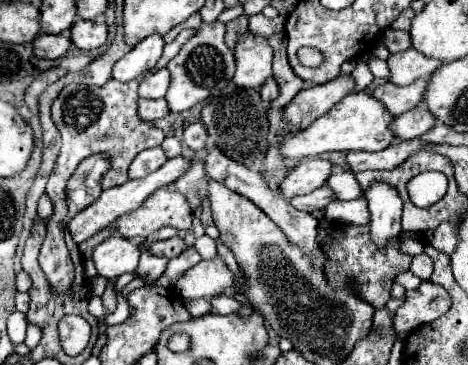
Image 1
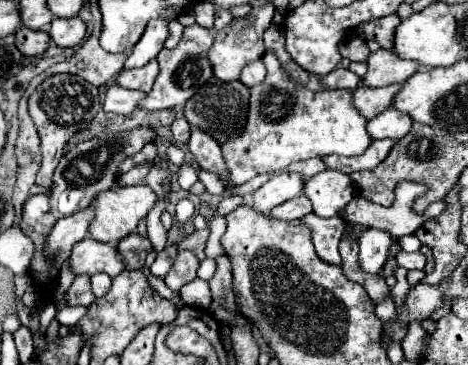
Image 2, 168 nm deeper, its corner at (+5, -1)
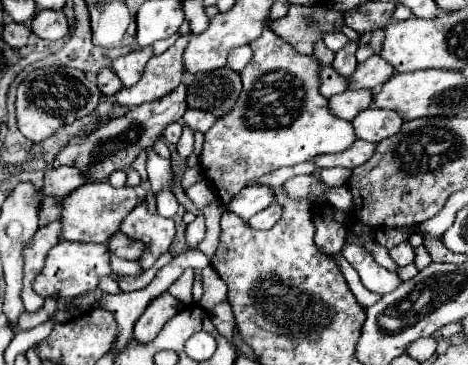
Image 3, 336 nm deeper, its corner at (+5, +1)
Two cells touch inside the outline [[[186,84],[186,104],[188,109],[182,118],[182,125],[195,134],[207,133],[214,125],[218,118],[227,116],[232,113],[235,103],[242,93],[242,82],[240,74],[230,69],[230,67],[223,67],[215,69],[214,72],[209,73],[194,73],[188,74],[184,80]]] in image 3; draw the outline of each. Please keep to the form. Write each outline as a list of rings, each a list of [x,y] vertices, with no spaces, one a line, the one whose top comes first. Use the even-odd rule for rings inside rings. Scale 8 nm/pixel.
[[[229,66],[209,73],[188,74],[184,84],[188,109],[213,113],[217,118],[232,113],[242,93],[240,74]]]
[[[187,109],[182,118],[182,125],[195,134],[207,133],[209,129],[218,121],[213,113],[203,112],[199,109]]]

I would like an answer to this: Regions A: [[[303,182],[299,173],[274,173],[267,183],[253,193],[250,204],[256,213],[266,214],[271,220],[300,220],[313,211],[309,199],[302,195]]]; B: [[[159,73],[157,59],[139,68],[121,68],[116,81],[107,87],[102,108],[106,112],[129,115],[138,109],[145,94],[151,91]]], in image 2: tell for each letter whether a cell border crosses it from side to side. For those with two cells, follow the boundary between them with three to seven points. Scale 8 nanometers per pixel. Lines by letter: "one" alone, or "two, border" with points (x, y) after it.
A: two, border (301, 194), (299, 193), (285, 202), (275, 205), (266, 214)
B: two, border (116, 83), (127, 88), (142, 90), (145, 93)

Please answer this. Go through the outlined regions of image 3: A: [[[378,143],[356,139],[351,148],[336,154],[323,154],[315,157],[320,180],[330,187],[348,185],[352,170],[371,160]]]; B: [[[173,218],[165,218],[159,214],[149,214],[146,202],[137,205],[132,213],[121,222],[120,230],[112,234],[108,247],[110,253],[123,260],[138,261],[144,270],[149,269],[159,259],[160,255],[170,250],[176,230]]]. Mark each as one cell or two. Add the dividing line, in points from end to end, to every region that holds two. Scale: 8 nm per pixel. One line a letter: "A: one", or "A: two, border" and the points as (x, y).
A: two, border (319, 169), (324, 166), (341, 166), (351, 170)
B: two, border (119, 230), (132, 239), (138, 239), (143, 244), (138, 260)

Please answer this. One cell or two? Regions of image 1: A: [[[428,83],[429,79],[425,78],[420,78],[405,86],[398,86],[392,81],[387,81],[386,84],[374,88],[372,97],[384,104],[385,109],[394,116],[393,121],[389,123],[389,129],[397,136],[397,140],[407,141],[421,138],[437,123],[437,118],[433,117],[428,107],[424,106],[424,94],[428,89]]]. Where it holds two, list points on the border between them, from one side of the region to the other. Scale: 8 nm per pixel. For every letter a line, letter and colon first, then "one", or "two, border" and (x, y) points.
A: two, border (423, 106), (414, 107), (394, 117)

